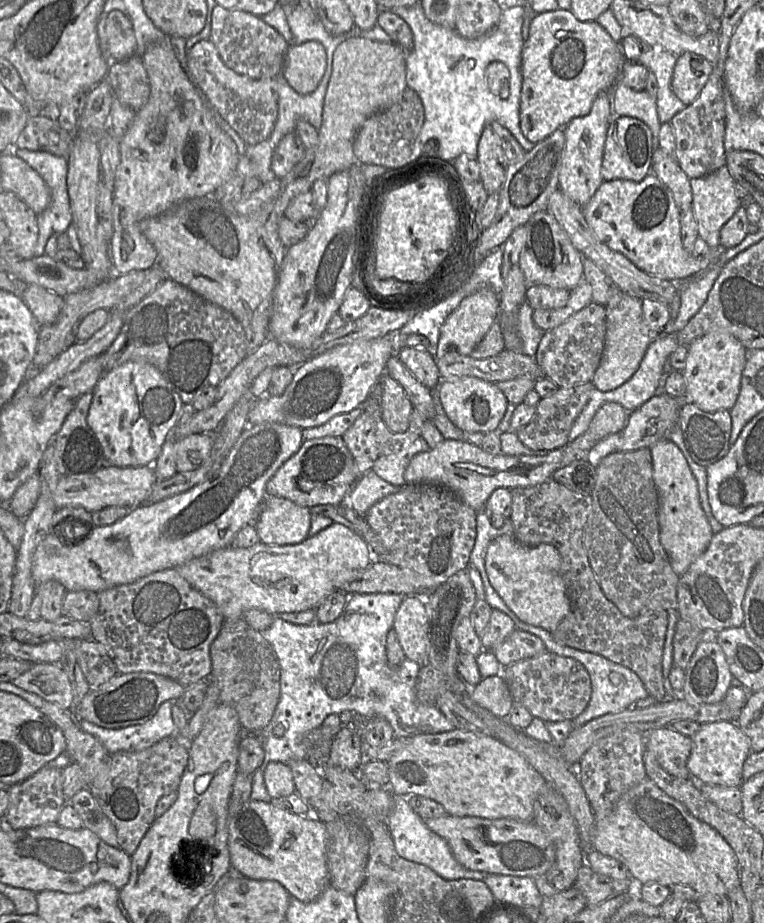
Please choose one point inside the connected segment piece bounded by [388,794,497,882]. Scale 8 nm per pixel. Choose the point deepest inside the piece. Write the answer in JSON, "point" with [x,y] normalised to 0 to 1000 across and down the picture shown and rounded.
{"point":[541,910]}

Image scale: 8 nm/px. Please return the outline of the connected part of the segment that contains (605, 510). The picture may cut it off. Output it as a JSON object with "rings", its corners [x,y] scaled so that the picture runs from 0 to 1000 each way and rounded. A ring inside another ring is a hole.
{"rings":[[[838,485],[829,489],[806,489],[787,497],[780,508],[780,522],[774,536],[763,536],[742,529],[724,518],[692,528],[669,530],[670,549],[666,562],[671,568],[671,581],[687,592],[721,589],[730,596],[734,603],[733,622],[738,629],[746,660],[725,684],[724,692],[730,698],[762,705],[775,706],[829,726],[840,737],[849,754],[860,762],[873,759],[873,751],[868,740],[866,715],[869,697],[874,678],[874,660],[886,660],[886,635],[889,625],[880,616],[874,601],[864,587],[863,538],[855,519],[855,504],[851,485]]]}

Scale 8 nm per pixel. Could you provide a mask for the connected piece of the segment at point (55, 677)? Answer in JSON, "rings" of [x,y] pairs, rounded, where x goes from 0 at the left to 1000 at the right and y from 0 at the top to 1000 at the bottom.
{"rings":[[[46,718],[14,739],[81,767],[96,766],[96,746],[86,728],[77,719]]]}

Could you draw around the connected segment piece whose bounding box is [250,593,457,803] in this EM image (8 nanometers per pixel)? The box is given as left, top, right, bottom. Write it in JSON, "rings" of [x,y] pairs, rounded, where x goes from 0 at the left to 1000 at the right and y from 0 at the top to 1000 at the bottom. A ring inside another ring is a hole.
{"rings":[[[463,642],[457,645],[446,667],[433,675],[391,677],[360,668],[353,679],[343,684],[365,715],[366,756],[351,785],[331,795],[347,813],[347,822],[330,840],[329,867],[355,869],[346,847],[349,828],[401,822],[398,797],[419,789],[431,775],[459,770],[478,777],[500,776],[510,783],[517,798],[598,790],[569,764],[547,759],[547,718],[531,713],[525,720],[513,723],[508,717],[507,687],[530,647],[516,642]]]}

